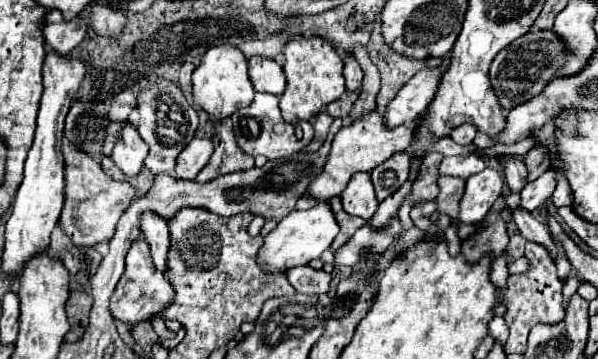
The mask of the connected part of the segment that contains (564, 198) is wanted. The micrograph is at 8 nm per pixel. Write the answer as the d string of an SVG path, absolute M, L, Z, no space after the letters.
M563 172L557 174L557 188L555 188L551 200L553 200L553 204L557 208L561 208L561 206L573 206L573 190L569 188L569 182L565 180Z

